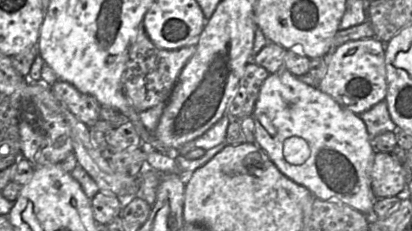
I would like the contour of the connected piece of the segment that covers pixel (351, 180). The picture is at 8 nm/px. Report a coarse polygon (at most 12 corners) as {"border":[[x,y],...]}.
{"border":[[283,68],[255,143],[316,198],[373,215],[359,115]]}

